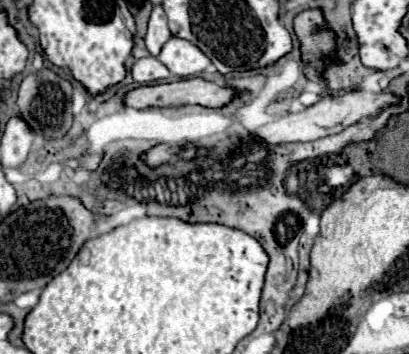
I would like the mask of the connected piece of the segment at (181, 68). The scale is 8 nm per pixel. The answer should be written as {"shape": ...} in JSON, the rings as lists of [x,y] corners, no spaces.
{"shape":[[[172,36],[164,44],[162,52],[158,54],[158,60],[178,78],[200,76],[210,64],[208,56],[204,56],[204,52],[200,52],[192,42],[176,36]]]}

